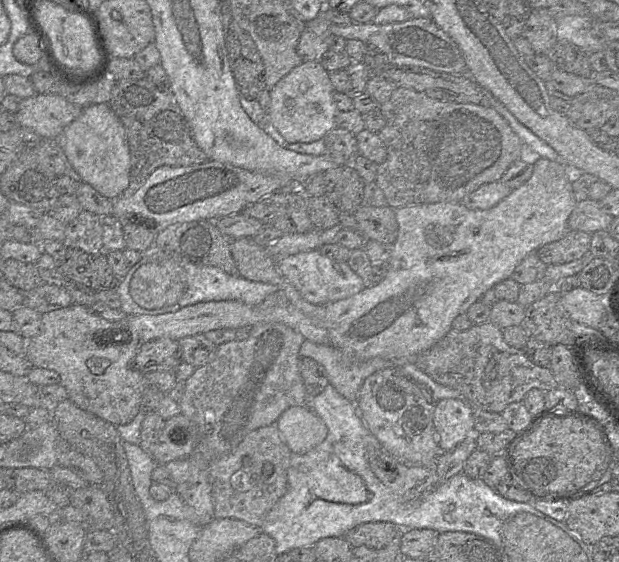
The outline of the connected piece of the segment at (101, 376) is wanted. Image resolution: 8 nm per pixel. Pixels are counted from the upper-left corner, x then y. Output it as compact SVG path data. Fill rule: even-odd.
M73 303L42 314L39 333L27 340L25 357L33 368L55 371L65 387L68 399L84 411L115 426L130 423L139 413L145 390L149 387L145 375L133 366L142 344L130 332L103 333L125 329L121 323L94 314L87 306ZM101 333L101 343L98 334Z

